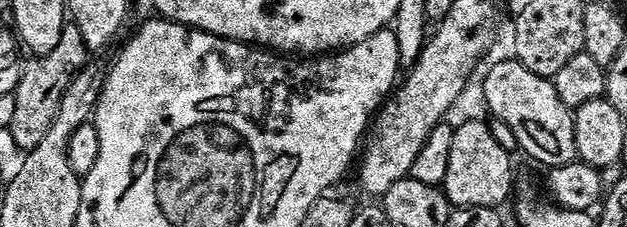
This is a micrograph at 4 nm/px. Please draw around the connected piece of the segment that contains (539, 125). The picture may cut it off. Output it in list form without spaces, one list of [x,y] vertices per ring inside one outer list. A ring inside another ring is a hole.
[[[517,61],[499,63],[483,79],[483,99],[487,107],[511,130],[519,147],[531,159],[544,163],[547,169],[564,167],[576,162],[575,116],[557,97],[552,80],[529,73],[525,65]]]

